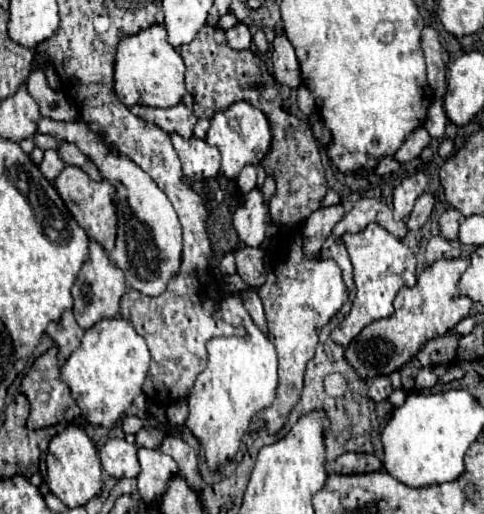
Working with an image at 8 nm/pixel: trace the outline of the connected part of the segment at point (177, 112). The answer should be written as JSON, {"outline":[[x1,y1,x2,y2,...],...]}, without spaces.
{"outline":[[133,105,131,113,159,125,163,131,167,133,179,133,181,137,189,139,193,137,193,127,197,123,197,117,193,115,191,109,187,109,185,105,175,105,169,109,155,109,155,107,147,107,147,105]]}

